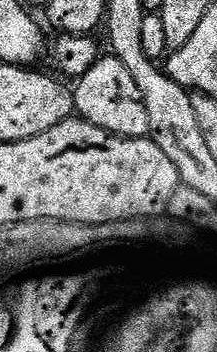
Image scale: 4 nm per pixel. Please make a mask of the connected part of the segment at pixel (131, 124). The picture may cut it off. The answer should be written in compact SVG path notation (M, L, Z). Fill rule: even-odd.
M101 55L97 61L75 82L72 94L75 112L83 120L102 127L107 133L119 137L146 137L150 134L150 115L146 115L146 103L134 75L115 55Z

